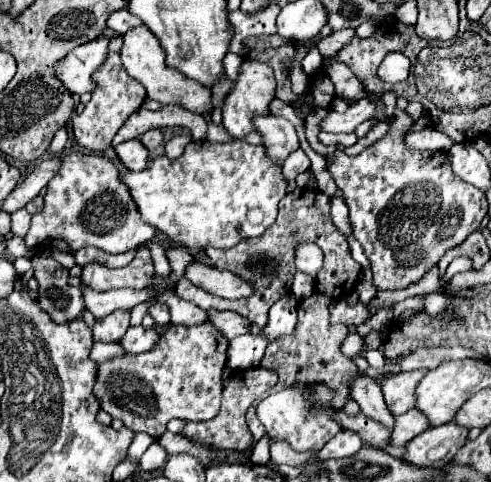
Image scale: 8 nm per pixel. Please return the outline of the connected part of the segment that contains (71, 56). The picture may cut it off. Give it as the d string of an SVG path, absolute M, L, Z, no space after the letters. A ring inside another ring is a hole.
M98 37L76 47L60 61L60 65L56 67L56 75L70 93L82 95L94 91L96 81L92 75L98 67L104 65L104 59L108 57L108 43L110 37Z

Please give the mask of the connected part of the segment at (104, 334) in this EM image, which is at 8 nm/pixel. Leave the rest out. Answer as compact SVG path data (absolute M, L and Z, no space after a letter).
M114 311L108 317L96 321L94 325L94 341L120 341L130 325L128 311Z

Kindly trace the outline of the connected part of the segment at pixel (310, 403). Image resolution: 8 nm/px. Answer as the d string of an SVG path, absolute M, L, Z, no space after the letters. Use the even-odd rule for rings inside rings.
M324 383L314 385L290 385L290 389L282 389L280 393L268 395L258 403L258 419L266 427L266 433L272 441L286 441L294 451L320 451L340 429L340 423L336 423L332 407L334 389Z

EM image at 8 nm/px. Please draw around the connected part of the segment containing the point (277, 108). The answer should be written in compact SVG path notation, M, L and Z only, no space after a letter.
M275 98L274 103L270 105L270 113L276 115L276 117L284 117L284 119L288 119L290 123L294 123L294 127L298 129L300 143L302 143L302 137L304 137L304 121L298 117L298 113L296 113L296 109L294 109L292 105L288 105L288 103L284 103L284 101Z

